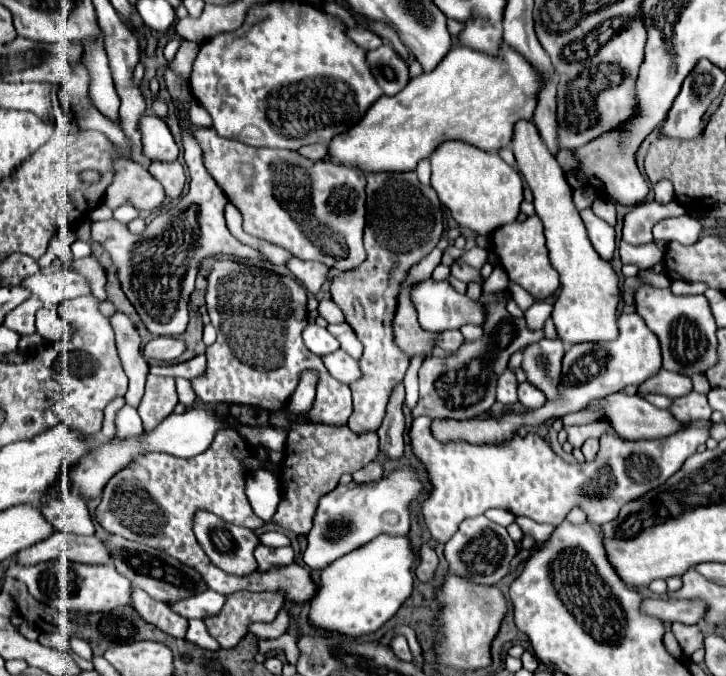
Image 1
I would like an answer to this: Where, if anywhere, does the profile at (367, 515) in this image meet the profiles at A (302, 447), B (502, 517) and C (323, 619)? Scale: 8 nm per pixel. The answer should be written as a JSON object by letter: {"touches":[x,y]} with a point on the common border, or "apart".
{"A":{"touches":[317,508]},"B":"apart","C":{"touches":[362,545]}}

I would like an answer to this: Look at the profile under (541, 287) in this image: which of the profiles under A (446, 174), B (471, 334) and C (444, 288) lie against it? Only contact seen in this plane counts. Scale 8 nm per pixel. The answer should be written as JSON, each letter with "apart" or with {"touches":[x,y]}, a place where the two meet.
{"A":{"touches":[502,225]},"B":"apart","C":"apart"}

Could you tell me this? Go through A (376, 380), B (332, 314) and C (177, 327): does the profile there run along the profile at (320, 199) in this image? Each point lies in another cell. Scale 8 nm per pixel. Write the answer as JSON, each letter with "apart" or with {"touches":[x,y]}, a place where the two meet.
{"A":{"touches":[363,231]},"B":"apart","C":{"touches":[207,168]}}

